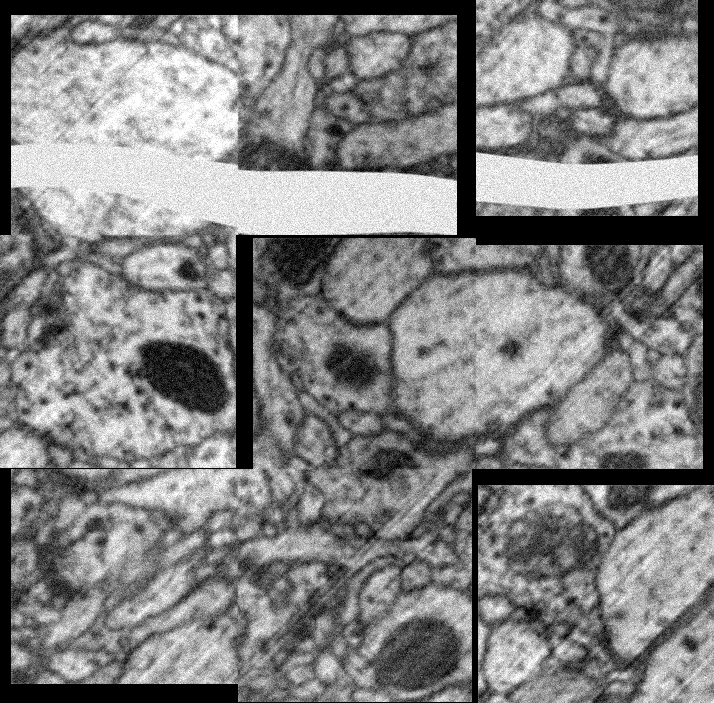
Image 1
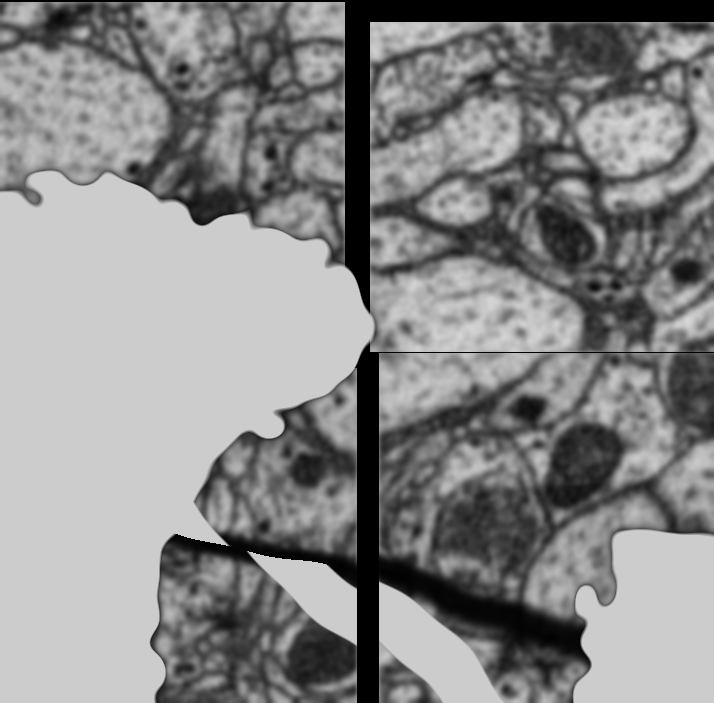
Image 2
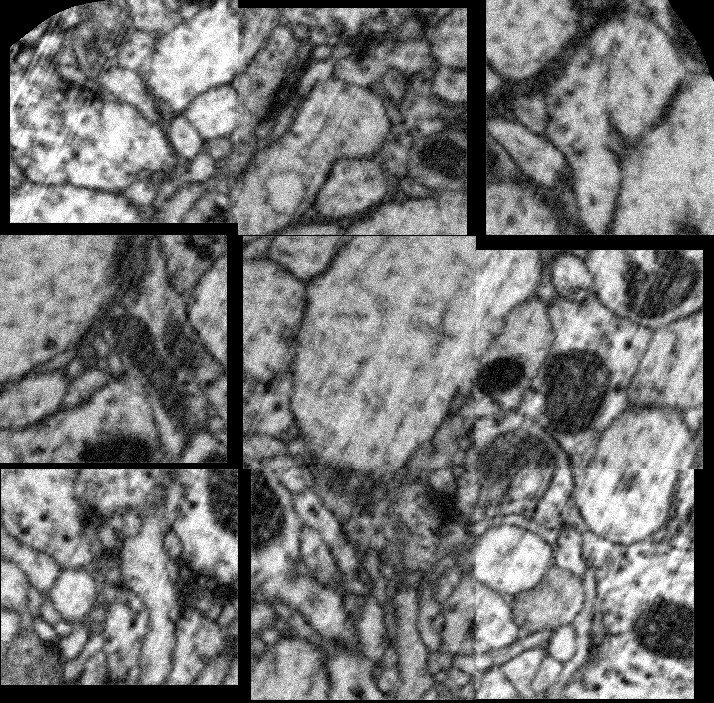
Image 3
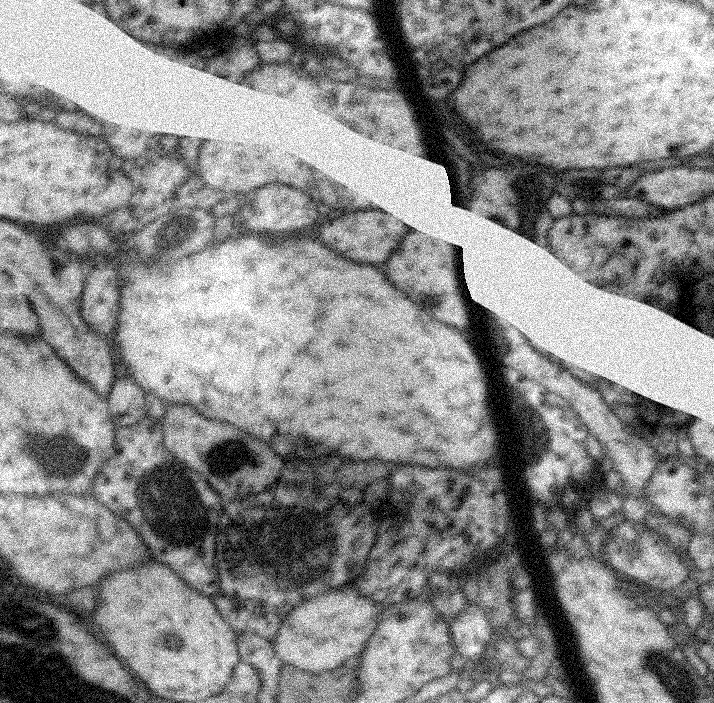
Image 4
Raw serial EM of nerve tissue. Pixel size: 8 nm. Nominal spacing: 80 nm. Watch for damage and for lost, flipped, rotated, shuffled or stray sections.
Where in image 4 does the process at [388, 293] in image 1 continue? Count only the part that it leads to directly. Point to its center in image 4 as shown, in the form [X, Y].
[445, 274]

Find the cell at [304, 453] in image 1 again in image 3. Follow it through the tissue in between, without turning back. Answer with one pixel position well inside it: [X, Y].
[295, 470]

